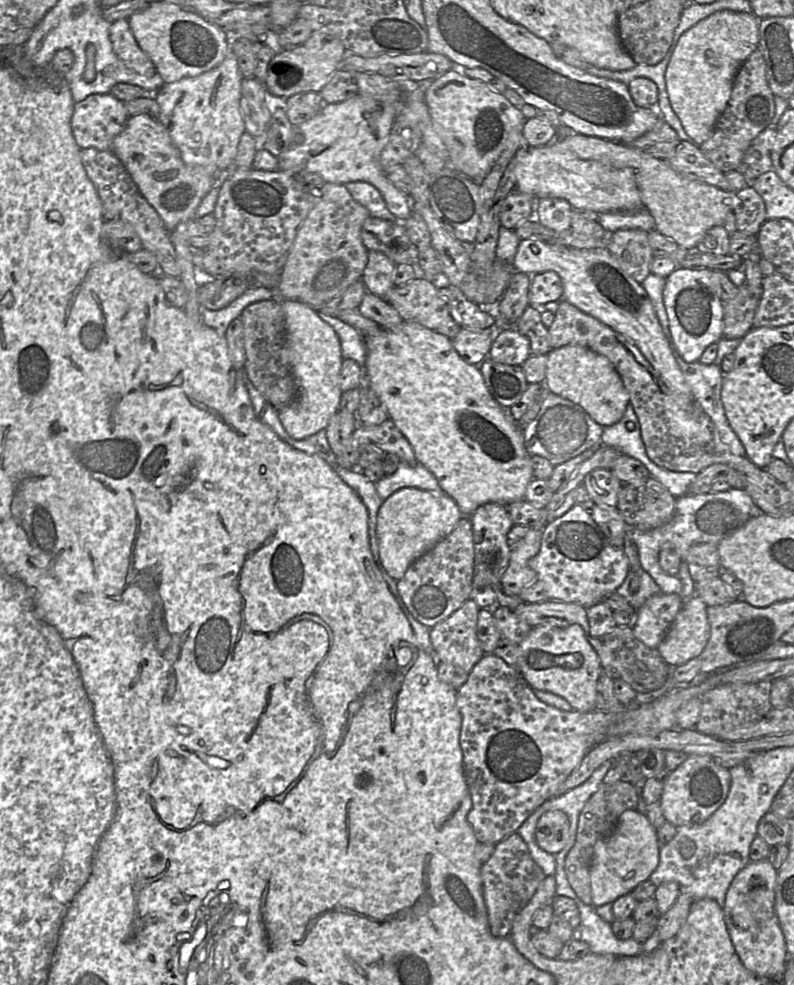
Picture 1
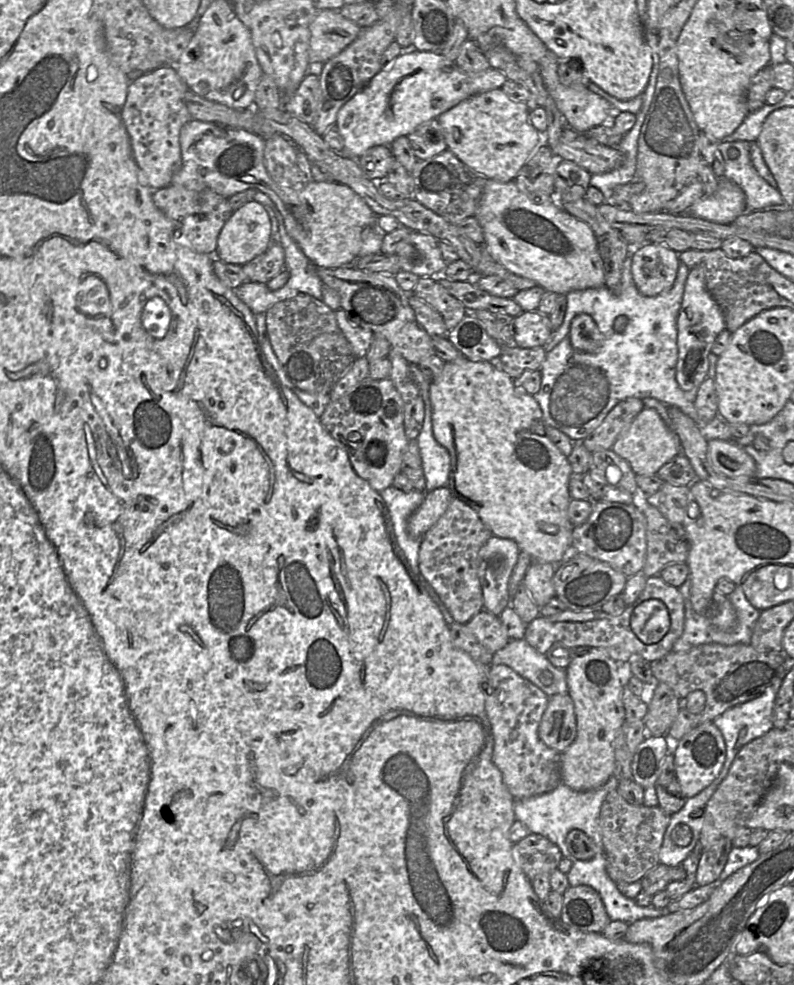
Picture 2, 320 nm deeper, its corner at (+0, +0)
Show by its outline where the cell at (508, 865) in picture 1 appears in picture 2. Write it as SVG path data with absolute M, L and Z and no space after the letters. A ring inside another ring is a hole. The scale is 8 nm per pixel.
M533 833L514 844L512 854L515 862L530 880L541 873L551 873L564 859L556 844Z

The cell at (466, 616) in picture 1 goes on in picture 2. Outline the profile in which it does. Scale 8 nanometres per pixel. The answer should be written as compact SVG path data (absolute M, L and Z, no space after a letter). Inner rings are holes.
M481 610L467 623L478 642L492 654L505 647L510 638L499 616Z

